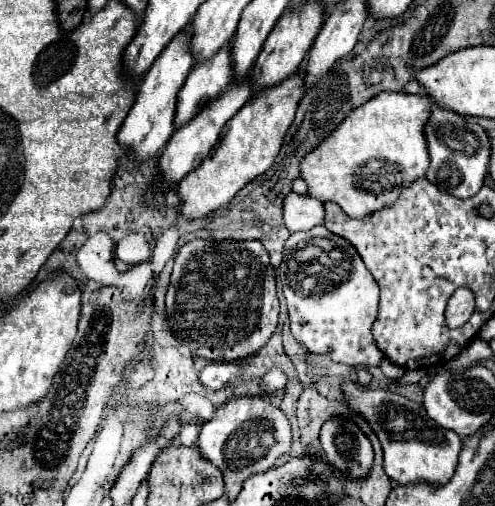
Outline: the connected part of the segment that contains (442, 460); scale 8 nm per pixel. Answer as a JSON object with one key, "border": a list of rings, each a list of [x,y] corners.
{"border":[[[345,381],[345,401],[357,413],[361,413],[379,435],[385,453],[385,473],[399,485],[409,483],[447,483],[459,463],[463,441],[455,431],[439,427],[423,409],[423,405],[393,393],[393,391],[363,391],[359,383]]]}

